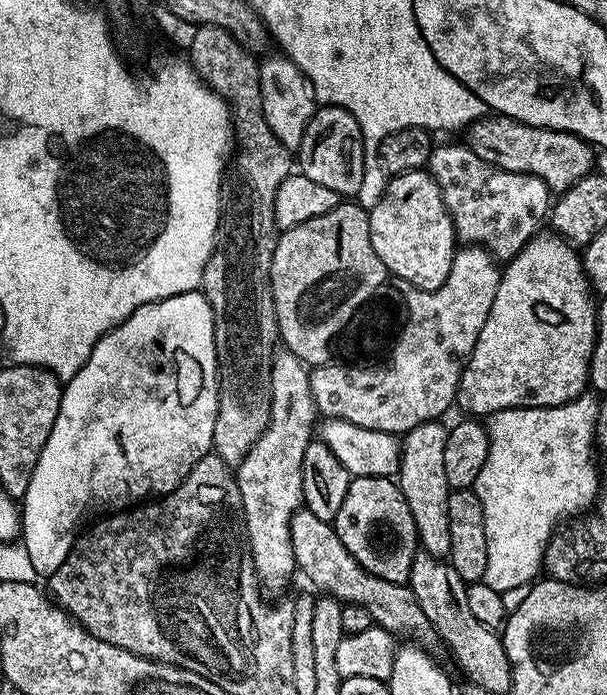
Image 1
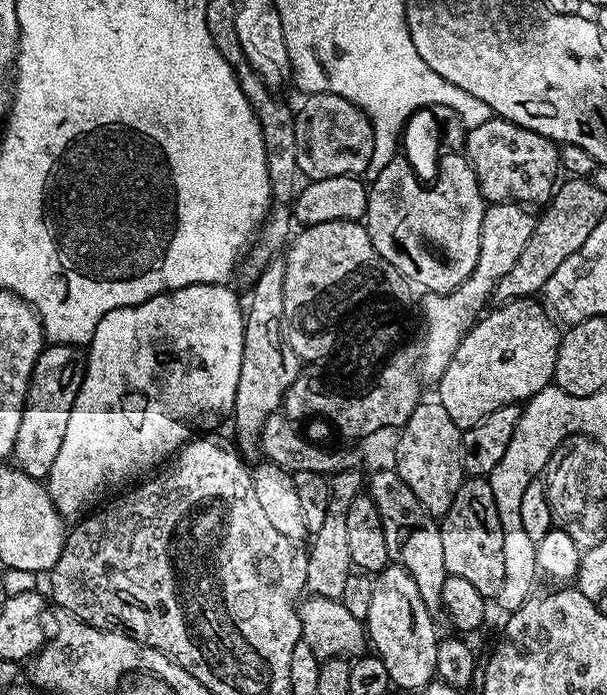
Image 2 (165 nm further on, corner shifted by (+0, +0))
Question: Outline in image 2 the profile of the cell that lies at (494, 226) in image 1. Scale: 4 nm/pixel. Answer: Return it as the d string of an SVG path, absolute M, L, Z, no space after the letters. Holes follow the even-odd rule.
M493 118L483 126L468 129L468 140L464 143L463 151L472 164L474 174L478 178L480 193L488 204L523 204L525 206L543 206L552 199L552 193L558 187L556 175L561 175L560 149L557 141L548 140L534 130L526 130L509 120Z

